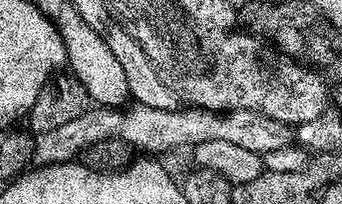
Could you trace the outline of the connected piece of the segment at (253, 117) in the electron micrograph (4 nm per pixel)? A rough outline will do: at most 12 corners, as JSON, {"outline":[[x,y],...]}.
{"outline":[[137,103],[99,106],[39,133],[31,163],[75,161],[94,141],[160,154],[234,142],[291,148],[293,125],[261,112],[221,114]]}

